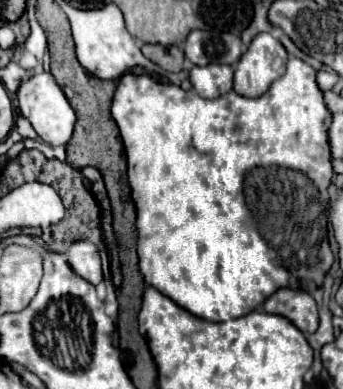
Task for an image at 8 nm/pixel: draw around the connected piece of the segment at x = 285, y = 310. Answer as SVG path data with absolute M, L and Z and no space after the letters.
M282 287L262 303L262 309L266 313L278 313L288 317L304 333L314 333L318 329L316 301L304 289Z

